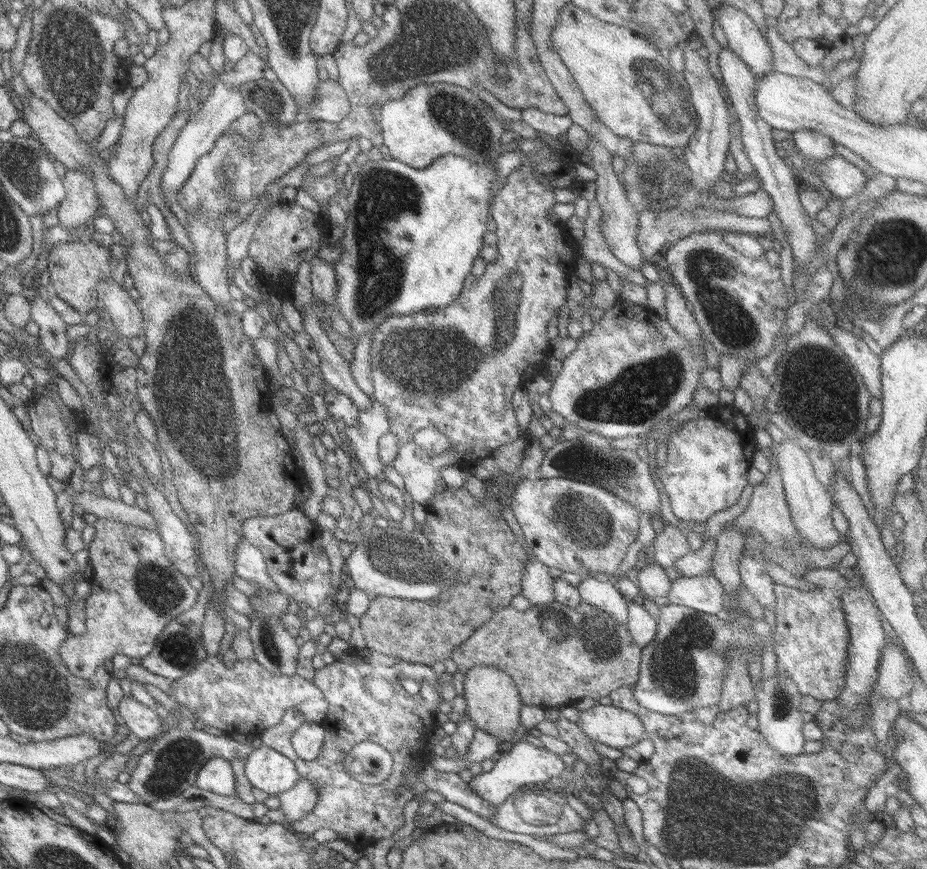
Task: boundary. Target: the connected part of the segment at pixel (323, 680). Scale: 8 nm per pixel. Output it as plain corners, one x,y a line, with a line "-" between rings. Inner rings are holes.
367,648
349,650
343,661
334,661
315,669
311,683
326,700
326,717
333,726
333,736
325,736
318,758
306,761
292,749
292,735
305,721
296,709
287,710
278,724
263,730
257,738
261,745
281,754
293,762
297,775
309,779
317,789
317,802
305,817
290,824
298,833
312,835
321,828
331,829
341,841
362,852
363,848
375,841
391,838
403,827
403,805
411,800
410,789
403,786
403,776
411,766
429,765
429,752
416,747
417,741
427,740
437,725
433,715
442,702
437,692
437,679
451,685
452,676
443,672
436,675
425,665
413,665
379,654
-
404,679
419,685
419,692
408,695
401,687
-
359,742
373,742
389,752
392,757
390,777
376,785
363,785
349,777
340,764
347,752

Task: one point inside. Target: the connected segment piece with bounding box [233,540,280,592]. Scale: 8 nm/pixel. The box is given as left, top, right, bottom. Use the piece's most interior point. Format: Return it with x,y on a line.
249,564

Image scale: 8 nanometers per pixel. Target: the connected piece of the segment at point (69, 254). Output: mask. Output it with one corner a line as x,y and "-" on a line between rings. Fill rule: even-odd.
66,241
55,244
50,248
46,257
49,273
49,285
53,294
65,301
77,312
87,314
96,307
98,298
95,293
95,284
99,280
111,277
111,270
115,264
108,264
109,252
105,247
98,246
94,241
81,243
80,241

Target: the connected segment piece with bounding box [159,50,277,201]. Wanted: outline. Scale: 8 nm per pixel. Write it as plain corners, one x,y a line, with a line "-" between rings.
249,50
245,51
243,58
233,63
233,69
228,72
223,71
216,77
211,92
200,104
199,110
181,127
173,144
171,144
171,148
169,148
165,170
161,174
159,184
160,189
163,189
164,194
161,196
165,201
174,197
174,192
183,185
183,182
187,181
196,160
211,150
215,139
227,130
229,123
246,112
239,90
241,84
255,79
275,81
277,76
267,66
266,61

